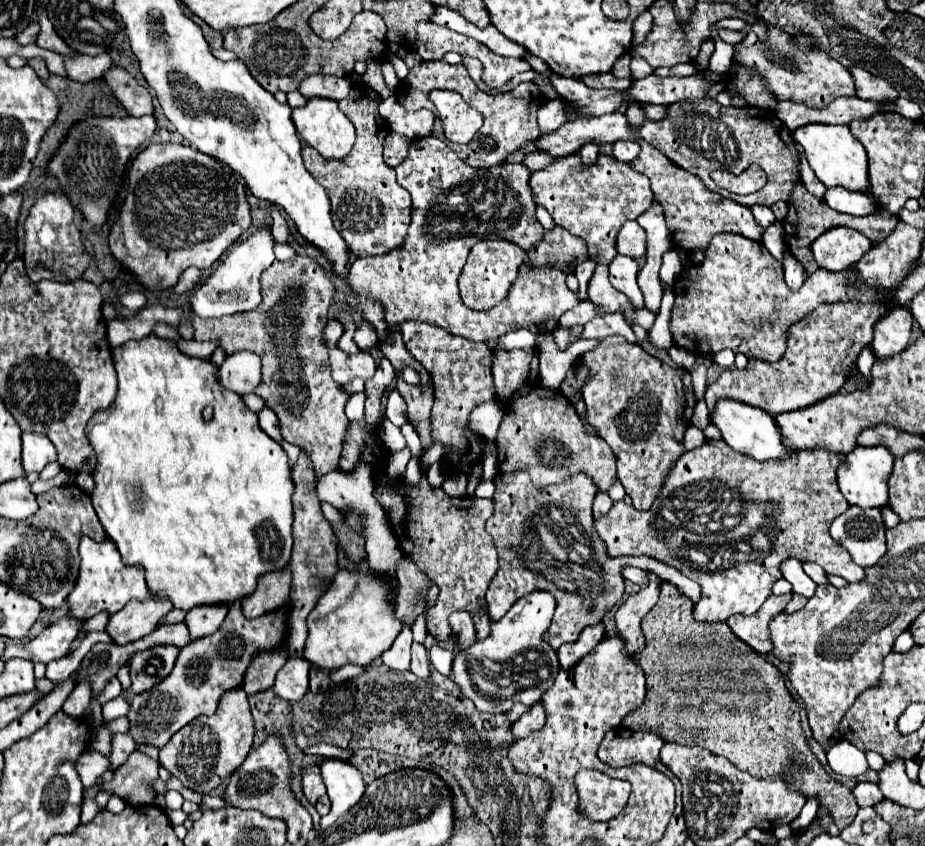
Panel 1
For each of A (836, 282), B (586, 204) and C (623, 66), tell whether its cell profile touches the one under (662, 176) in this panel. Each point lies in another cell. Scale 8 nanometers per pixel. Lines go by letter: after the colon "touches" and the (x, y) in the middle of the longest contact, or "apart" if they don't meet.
A: touches (733, 233)
B: touches (646, 176)
C: apart

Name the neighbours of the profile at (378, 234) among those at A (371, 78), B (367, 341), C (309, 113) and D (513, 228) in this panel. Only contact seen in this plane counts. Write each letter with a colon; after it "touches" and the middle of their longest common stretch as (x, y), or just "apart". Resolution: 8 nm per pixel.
A: touches (370, 87)
B: apart
C: touches (352, 145)
D: touches (409, 220)

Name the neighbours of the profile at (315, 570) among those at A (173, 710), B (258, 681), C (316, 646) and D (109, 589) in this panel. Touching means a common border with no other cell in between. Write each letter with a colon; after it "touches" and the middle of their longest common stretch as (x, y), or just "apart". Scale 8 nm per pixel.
A: touches (287, 623)
B: touches (287, 648)
C: touches (312, 609)
D: apart

